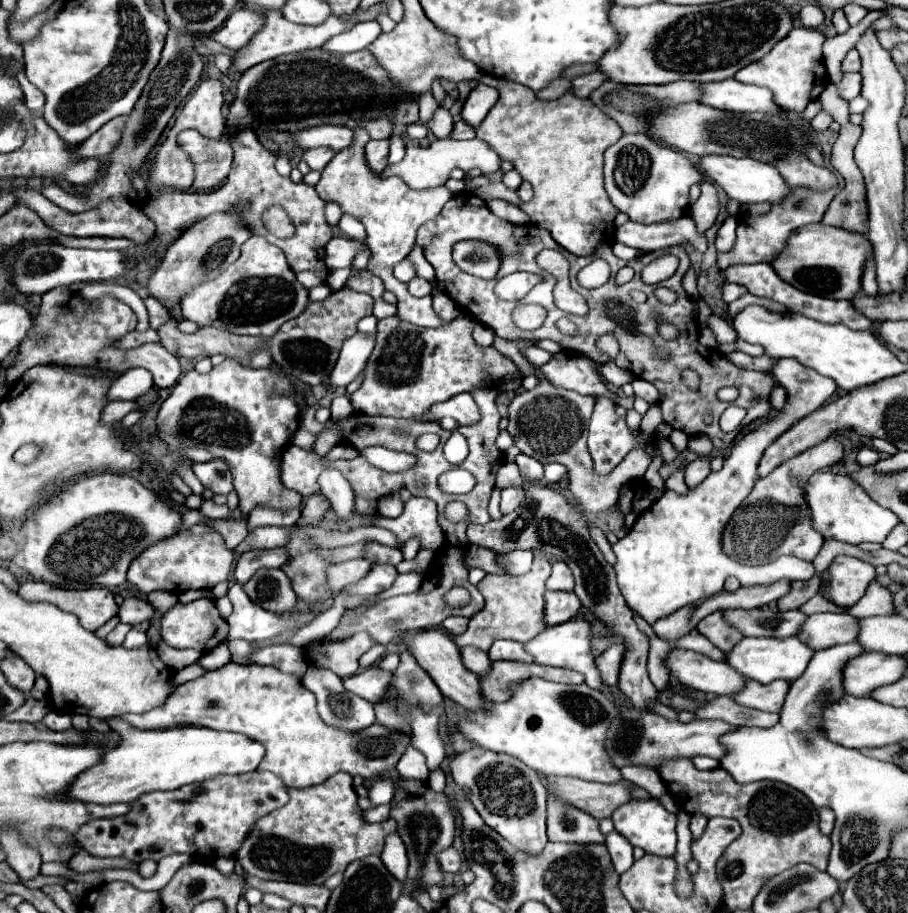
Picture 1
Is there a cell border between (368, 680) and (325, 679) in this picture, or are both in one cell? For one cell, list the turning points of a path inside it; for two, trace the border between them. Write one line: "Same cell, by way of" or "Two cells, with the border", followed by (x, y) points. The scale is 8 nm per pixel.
Two cells, with the border (343, 680), (346, 690), (372, 702), (374, 705)

